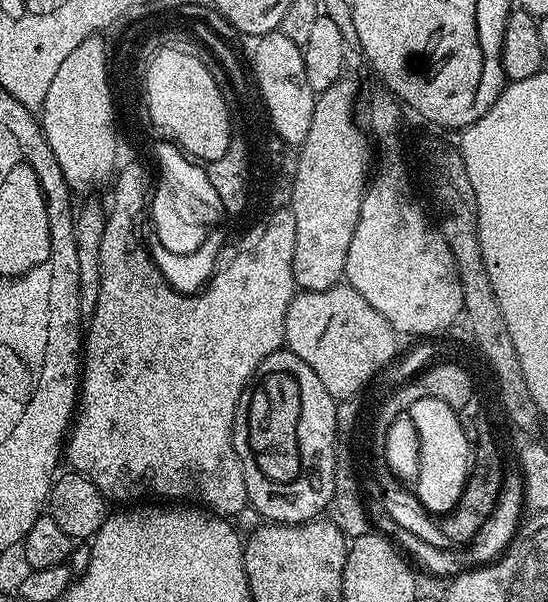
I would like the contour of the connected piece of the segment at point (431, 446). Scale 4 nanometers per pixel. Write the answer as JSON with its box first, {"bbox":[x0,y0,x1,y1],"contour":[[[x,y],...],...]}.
{"bbox":[407,397,473,515],"contour":[[[433,397],[418,399],[418,403],[411,405],[407,413],[412,417],[414,427],[417,428],[421,449],[421,459],[414,480],[415,497],[425,506],[429,514],[443,515],[446,513],[446,507],[451,509],[455,507],[454,499],[459,499],[467,482],[469,466],[473,458],[469,430],[462,427],[450,403],[442,399]]]}

